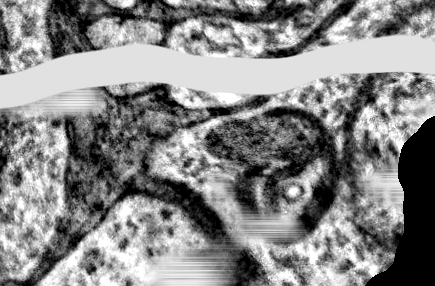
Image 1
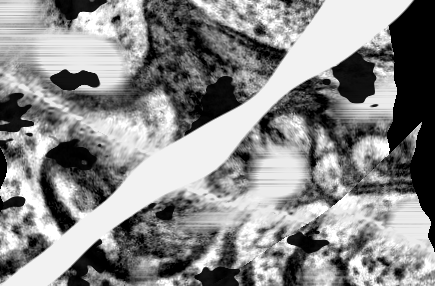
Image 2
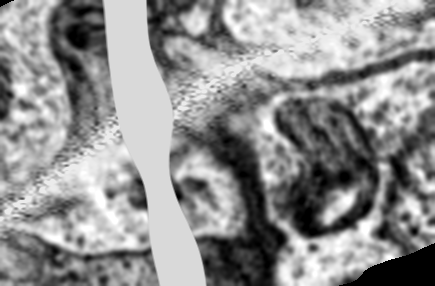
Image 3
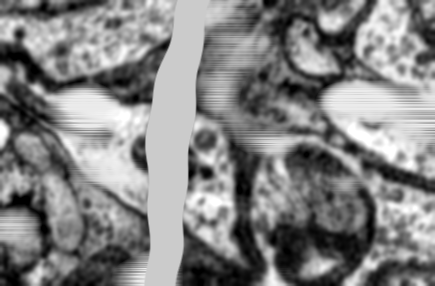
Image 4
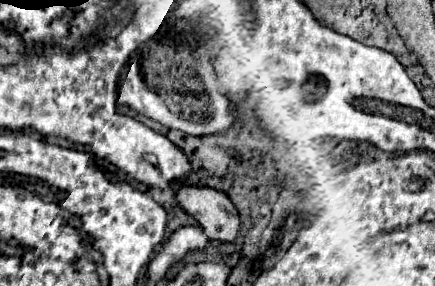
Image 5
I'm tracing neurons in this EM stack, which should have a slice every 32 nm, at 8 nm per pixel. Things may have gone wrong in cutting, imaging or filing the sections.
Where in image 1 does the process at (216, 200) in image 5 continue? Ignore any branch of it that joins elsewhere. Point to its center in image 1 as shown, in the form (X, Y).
(118, 38)

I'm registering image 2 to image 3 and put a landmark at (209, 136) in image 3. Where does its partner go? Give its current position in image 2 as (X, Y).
(151, 85)

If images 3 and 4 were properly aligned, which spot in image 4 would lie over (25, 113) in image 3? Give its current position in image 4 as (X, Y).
(125, 9)

